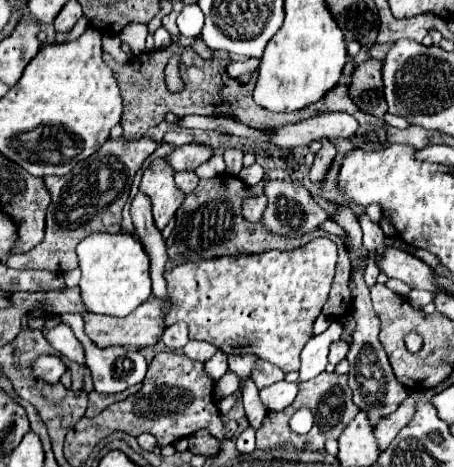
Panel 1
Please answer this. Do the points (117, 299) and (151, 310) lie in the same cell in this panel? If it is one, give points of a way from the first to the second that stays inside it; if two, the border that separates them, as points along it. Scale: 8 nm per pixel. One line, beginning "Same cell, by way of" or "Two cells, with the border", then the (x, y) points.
Two cells, with the border (87, 314), (127, 317), (132, 311), (135, 311), (140, 305), (143, 305), (152, 298)

